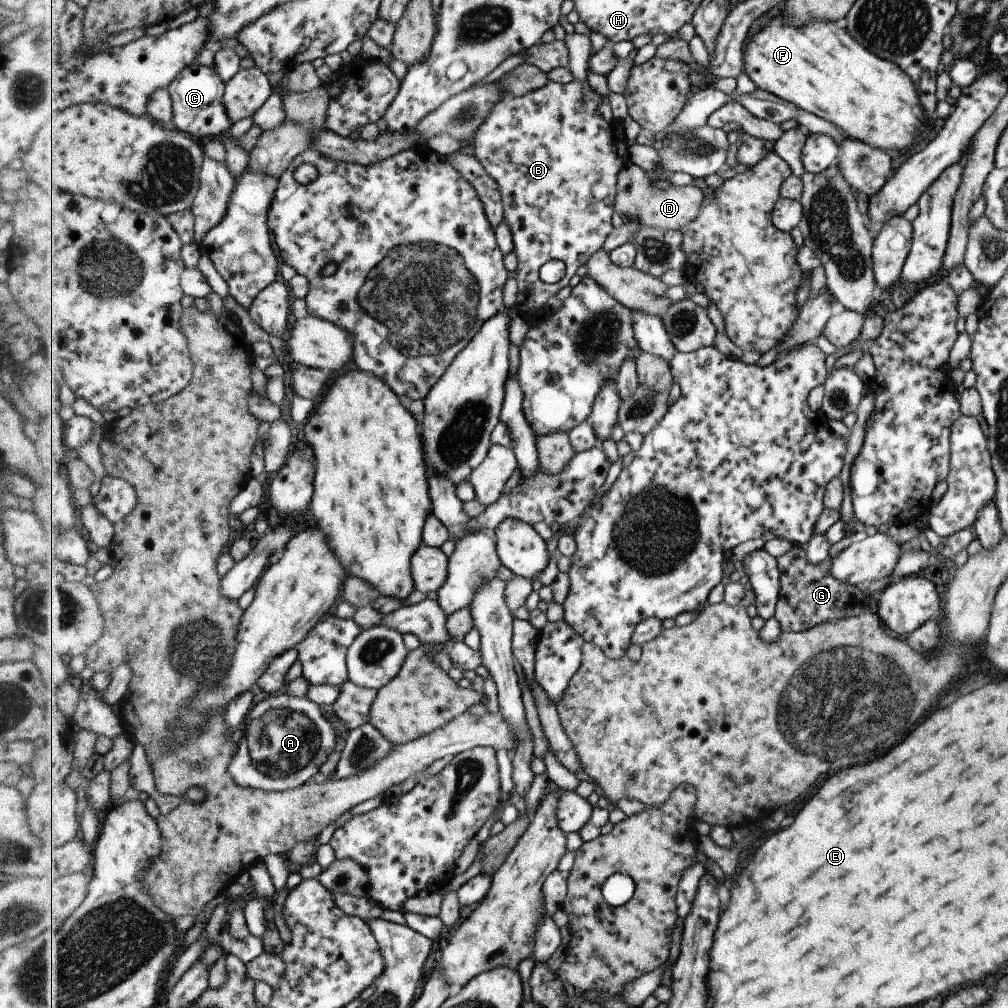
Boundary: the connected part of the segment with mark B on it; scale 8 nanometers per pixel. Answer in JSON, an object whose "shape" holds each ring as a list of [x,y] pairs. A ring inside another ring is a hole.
{"shape":[[[549,81],[547,86],[527,94],[522,97],[506,97],[495,108],[493,112],[489,114],[489,118],[485,120],[485,124],[481,124],[481,130],[477,132],[477,140],[473,144],[473,154],[479,159],[479,162],[483,164],[485,170],[492,176],[501,189],[501,194],[504,200],[504,221],[507,226],[511,228],[512,235],[515,244],[515,254],[519,259],[518,271],[515,274],[518,285],[517,304],[516,306],[525,314],[531,315],[538,313],[538,311],[544,311],[547,307],[547,302],[554,296],[557,296],[561,292],[561,288],[569,286],[571,278],[575,276],[575,272],[587,264],[589,260],[593,258],[603,248],[603,244],[609,234],[613,232],[613,222],[611,222],[611,216],[616,211],[616,196],[618,191],[618,183],[620,182],[621,171],[624,170],[627,160],[629,160],[629,148],[627,148],[627,142],[623,140],[623,128],[613,124],[612,121],[607,120],[605,116],[599,114],[599,106],[607,103],[607,98],[603,98],[599,95],[591,86],[589,82],[585,81],[571,81],[570,83],[558,83],[555,81]],[[549,260],[561,260],[566,266],[566,273],[564,277],[556,283],[545,283],[539,276],[539,270],[541,266]]]}

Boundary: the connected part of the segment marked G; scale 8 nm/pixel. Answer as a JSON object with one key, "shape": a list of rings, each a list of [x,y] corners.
{"shape":[[[794,545],[791,552],[778,558],[778,563],[781,569],[781,604],[777,604],[777,620],[783,633],[805,632],[818,624],[857,616],[872,607],[869,594],[832,576],[829,557],[819,564],[809,564],[805,546]]]}

